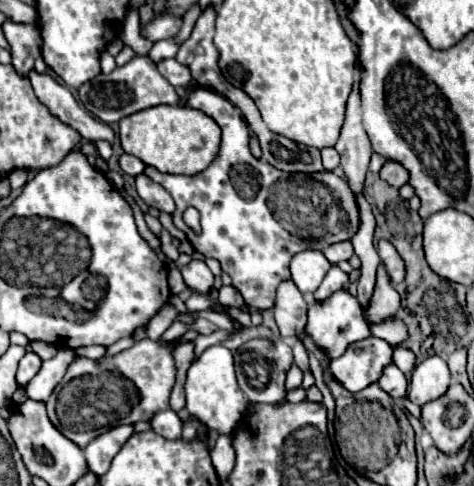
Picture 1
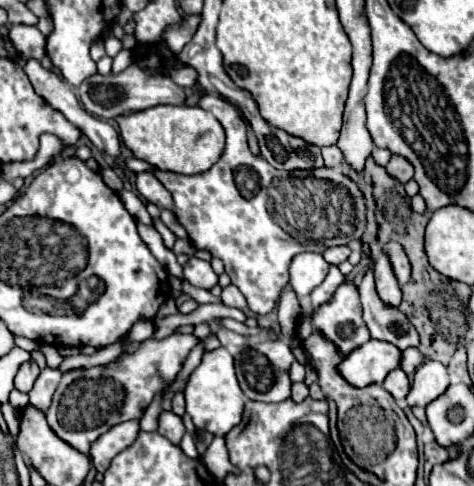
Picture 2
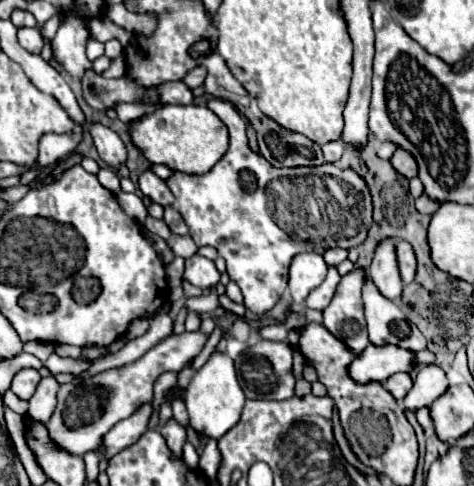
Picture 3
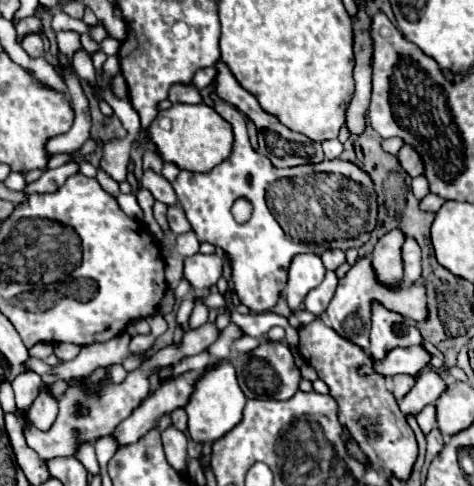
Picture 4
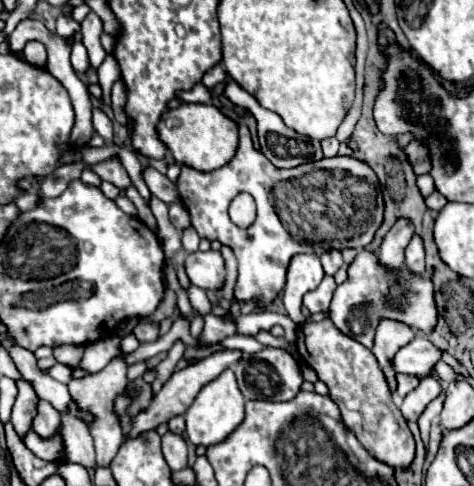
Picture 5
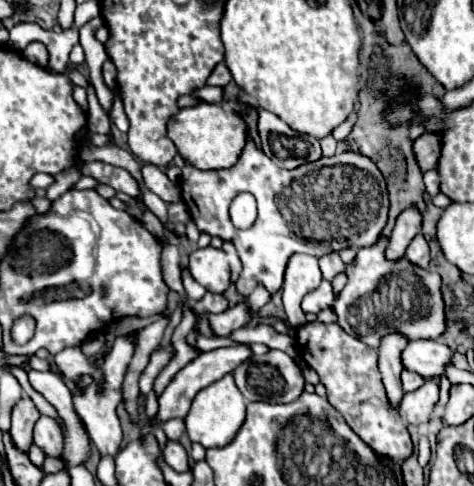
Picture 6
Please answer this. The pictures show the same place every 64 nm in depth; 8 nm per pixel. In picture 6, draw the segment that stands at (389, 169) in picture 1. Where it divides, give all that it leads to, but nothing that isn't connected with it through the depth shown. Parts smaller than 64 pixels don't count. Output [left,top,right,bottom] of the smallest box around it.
[414,132,442,172]

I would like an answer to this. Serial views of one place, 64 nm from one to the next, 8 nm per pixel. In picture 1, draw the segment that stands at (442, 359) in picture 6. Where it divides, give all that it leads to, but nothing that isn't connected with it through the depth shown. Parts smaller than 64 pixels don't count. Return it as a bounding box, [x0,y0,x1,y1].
[330,338,394,392]

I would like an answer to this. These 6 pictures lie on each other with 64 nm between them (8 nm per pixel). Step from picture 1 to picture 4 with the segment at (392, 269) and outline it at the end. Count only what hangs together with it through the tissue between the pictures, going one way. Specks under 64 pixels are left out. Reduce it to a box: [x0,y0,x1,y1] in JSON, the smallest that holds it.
[402,238,422,282]

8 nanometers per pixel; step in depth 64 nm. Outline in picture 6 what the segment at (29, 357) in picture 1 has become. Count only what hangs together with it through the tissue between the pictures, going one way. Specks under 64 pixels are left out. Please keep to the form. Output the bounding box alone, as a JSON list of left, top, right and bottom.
[10,396,40,454]

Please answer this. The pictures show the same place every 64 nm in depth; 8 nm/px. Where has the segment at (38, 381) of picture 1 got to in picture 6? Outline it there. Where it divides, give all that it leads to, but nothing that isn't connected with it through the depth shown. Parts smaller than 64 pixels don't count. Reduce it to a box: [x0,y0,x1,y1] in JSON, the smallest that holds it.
[34,416,64,458]

